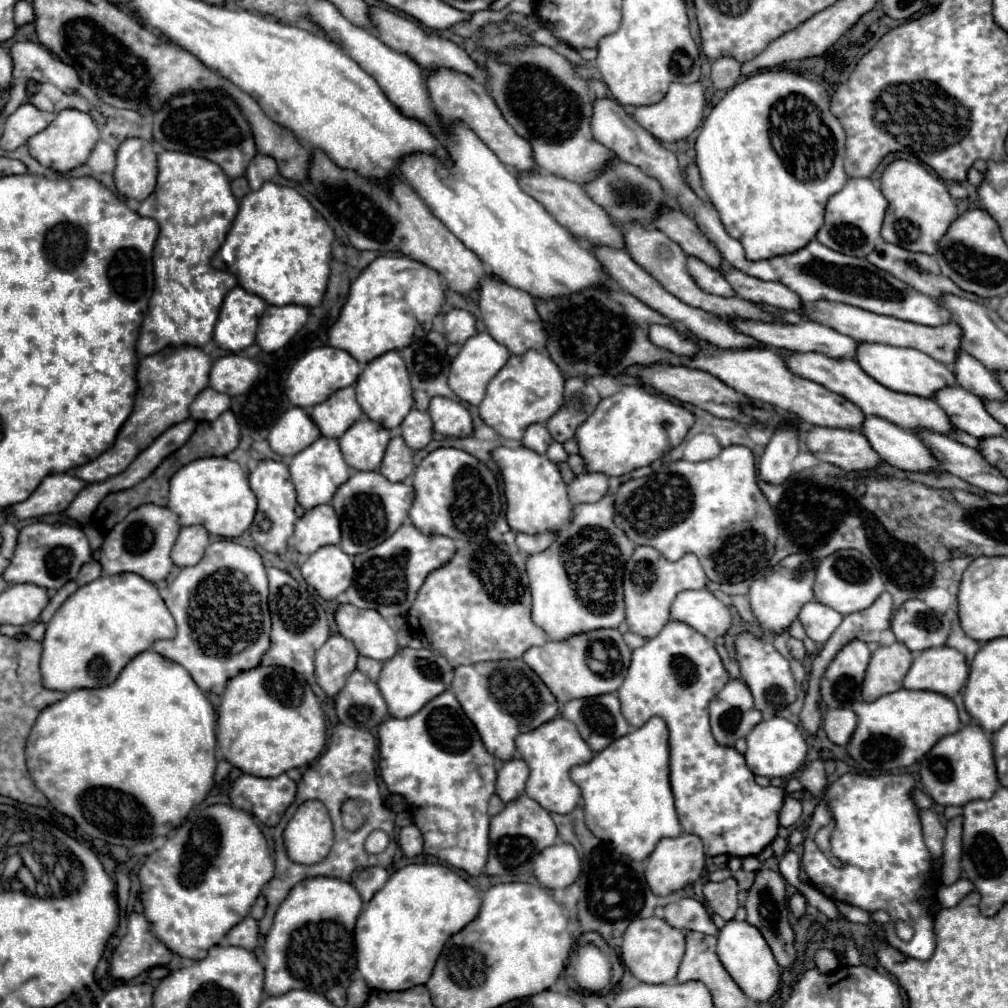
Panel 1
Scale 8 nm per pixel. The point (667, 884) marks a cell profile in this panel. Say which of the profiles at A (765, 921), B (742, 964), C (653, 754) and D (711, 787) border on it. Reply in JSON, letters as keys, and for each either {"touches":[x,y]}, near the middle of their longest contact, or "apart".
{"A":"apart","B":"apart","C":{"touches":[658,842]},"D":{"touches":[700,841]}}

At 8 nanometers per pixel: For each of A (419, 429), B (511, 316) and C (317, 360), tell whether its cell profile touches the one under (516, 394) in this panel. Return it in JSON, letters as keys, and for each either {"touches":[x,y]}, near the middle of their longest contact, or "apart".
{"A":"apart","B":{"touches":[527,350]},"C":"apart"}

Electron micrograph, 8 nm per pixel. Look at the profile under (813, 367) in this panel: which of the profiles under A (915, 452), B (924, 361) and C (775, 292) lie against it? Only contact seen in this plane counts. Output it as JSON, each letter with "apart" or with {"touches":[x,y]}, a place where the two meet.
{"A":{"touches":[889,421]},"B":{"touches":[887,386]},"C":"apart"}

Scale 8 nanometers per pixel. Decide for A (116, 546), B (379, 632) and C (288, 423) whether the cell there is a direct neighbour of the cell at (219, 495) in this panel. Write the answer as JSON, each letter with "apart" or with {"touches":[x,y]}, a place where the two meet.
{"A":{"touches":[175,514]},"B":"apart","C":"apart"}

